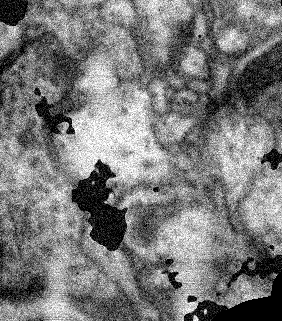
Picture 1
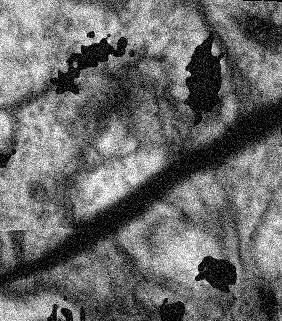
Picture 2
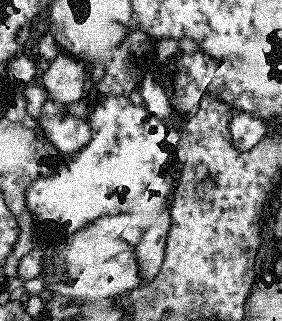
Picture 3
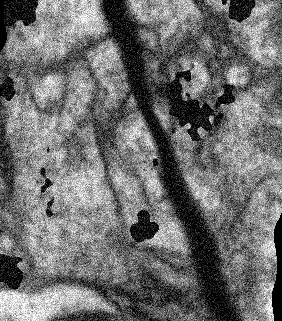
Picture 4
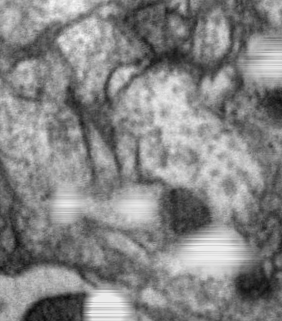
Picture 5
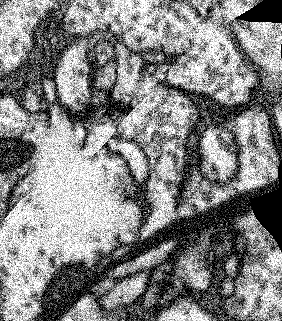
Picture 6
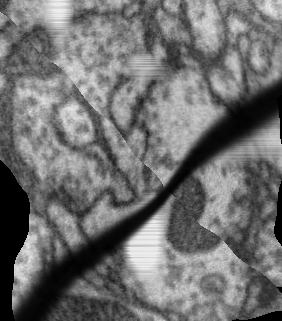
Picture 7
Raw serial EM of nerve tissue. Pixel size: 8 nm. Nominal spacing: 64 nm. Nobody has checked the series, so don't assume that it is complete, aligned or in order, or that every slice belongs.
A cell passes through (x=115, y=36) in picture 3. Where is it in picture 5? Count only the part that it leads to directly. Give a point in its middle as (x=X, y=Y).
(x=177, y=2)

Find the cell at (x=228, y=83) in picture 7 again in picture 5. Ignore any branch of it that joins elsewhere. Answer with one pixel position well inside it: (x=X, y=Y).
(x=216, y=86)

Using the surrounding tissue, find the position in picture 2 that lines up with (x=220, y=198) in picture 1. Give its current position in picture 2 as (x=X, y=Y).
(x=232, y=228)

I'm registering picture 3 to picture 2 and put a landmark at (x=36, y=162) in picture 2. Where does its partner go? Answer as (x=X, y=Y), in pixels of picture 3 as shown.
(x=213, y=154)

